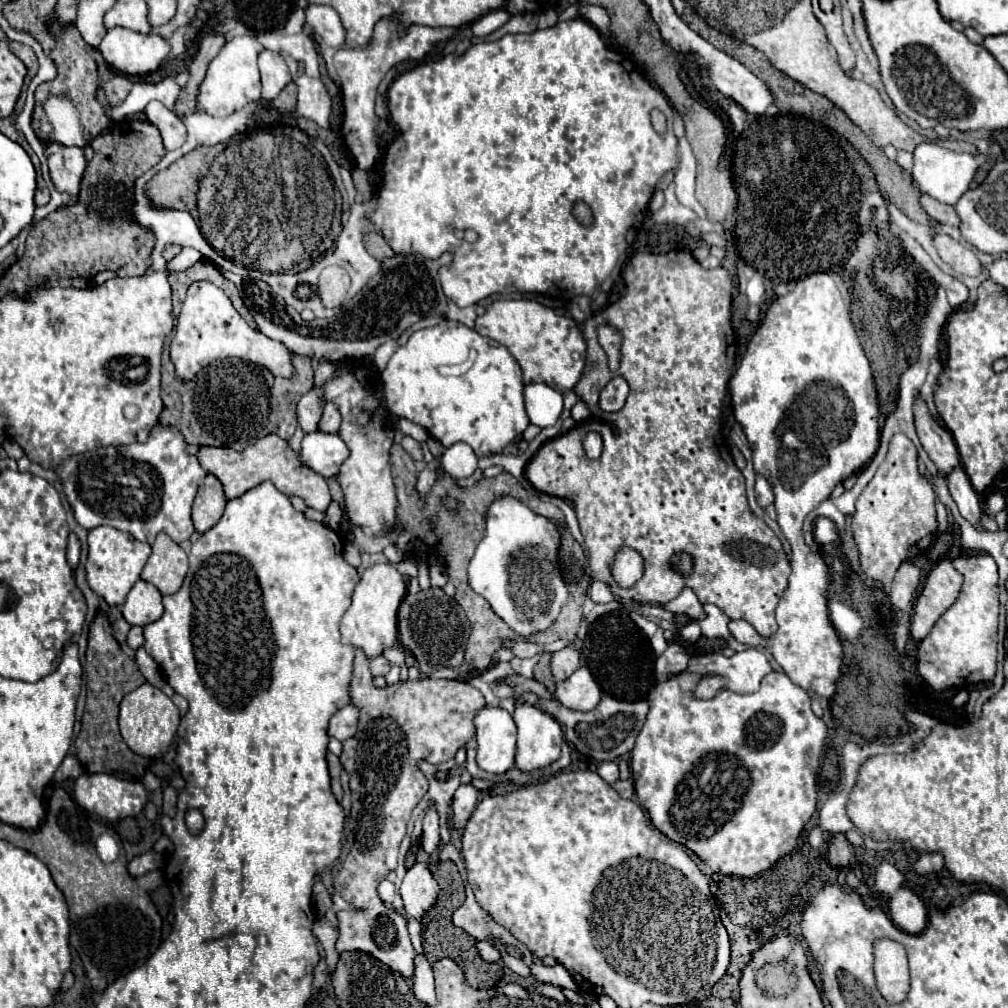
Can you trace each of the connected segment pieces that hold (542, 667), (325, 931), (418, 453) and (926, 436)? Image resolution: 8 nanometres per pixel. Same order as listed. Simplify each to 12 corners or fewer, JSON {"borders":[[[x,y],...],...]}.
{"borders":[[[550,654],[540,656],[534,680],[542,682],[552,694],[556,684],[550,672]],[[320,918],[314,924],[314,936],[326,952],[328,970],[338,962],[336,928]],[[404,436],[404,448],[414,460],[422,460],[422,446]],[[922,398],[914,418],[918,438],[946,478],[960,466],[950,432],[932,420]]]}

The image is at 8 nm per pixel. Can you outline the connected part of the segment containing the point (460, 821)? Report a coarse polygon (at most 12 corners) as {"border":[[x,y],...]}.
{"border":[[460,786],[452,798],[452,826],[464,828],[478,790]]}

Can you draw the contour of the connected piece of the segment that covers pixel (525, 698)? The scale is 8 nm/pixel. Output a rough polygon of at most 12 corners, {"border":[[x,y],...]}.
{"border":[[516,702],[516,768],[534,772],[560,758],[562,728],[534,708]]}

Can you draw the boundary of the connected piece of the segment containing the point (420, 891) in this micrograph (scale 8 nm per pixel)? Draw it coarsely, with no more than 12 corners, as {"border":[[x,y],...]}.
{"border":[[414,864],[402,884],[404,910],[420,920],[438,898],[426,864]]}

